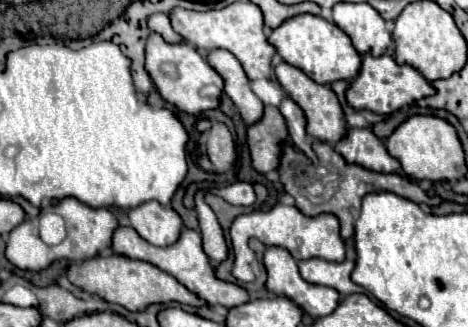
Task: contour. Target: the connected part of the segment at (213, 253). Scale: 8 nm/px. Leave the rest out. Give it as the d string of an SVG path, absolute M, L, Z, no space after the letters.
M202 194L196 196L196 212L198 212L200 232L202 232L202 240L204 240L204 252L208 254L210 260L214 260L214 264L220 264L222 260L228 258L228 244L226 244L224 232L218 224L216 214L204 202Z

